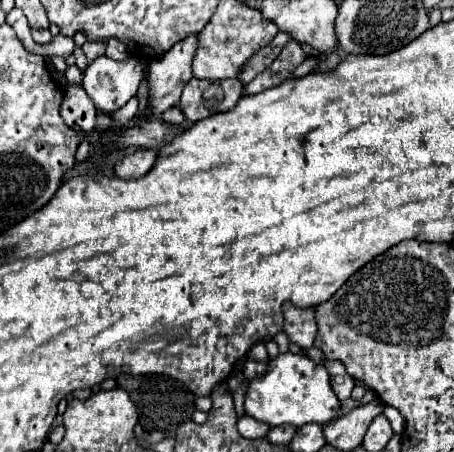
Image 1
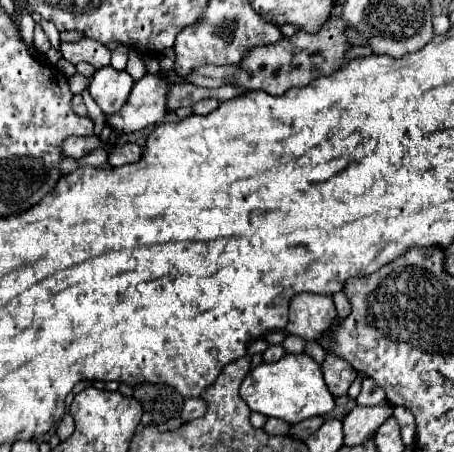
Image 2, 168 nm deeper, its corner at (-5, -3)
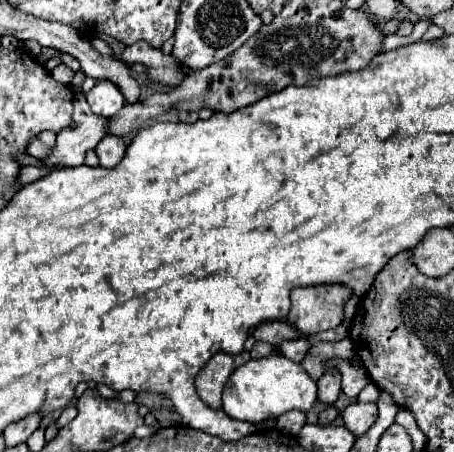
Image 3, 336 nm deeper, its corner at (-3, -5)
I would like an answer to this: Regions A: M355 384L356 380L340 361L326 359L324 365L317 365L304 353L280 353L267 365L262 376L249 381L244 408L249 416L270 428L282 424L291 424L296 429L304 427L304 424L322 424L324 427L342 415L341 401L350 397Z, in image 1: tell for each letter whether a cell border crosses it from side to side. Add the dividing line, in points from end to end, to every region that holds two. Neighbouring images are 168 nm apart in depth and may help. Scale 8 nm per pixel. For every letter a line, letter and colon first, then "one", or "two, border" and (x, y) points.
A: two, border (324, 365), (329, 377), (330, 386), (341, 400)

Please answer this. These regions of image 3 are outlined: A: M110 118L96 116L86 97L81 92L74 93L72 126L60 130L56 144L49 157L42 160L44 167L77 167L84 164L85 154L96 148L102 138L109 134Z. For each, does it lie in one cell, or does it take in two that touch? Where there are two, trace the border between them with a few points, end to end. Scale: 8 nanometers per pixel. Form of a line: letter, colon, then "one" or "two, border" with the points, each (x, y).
A: one

